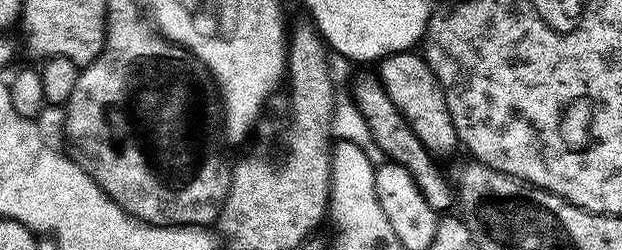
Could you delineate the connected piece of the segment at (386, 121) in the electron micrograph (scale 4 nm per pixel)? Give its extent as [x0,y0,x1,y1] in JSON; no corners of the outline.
[351,75,455,213]

